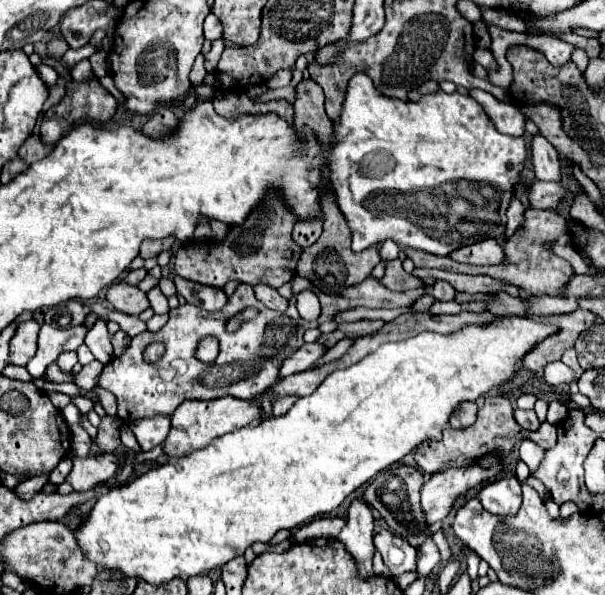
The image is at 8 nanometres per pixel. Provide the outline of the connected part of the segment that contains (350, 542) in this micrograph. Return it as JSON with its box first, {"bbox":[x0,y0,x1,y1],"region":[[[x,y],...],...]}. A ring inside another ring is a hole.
{"bbox":[337,499,373,577],"region":[[[355,499],[349,507],[349,517],[337,539],[345,545],[345,549],[351,553],[353,561],[357,563],[357,575],[359,577],[373,577],[373,513],[371,507],[365,505],[365,501]]]}

